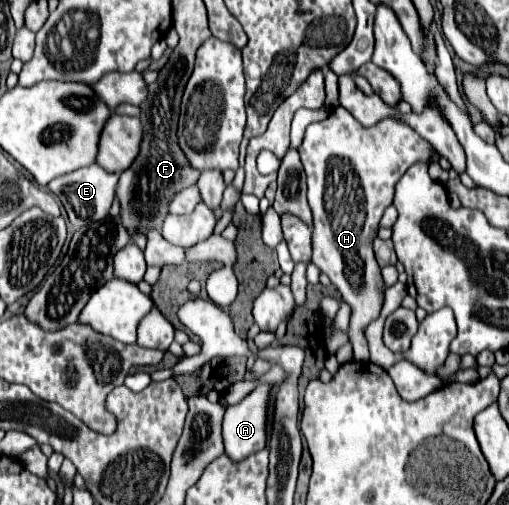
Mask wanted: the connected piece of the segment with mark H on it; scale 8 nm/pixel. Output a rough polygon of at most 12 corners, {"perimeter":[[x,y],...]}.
{"perimeter":[[342,106],[300,144],[312,262],[352,306],[354,360],[384,300],[372,250],[432,146]]}

